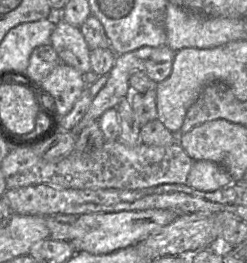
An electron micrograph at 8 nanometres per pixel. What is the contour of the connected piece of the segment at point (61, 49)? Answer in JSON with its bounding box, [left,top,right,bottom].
[51,19,91,74]

